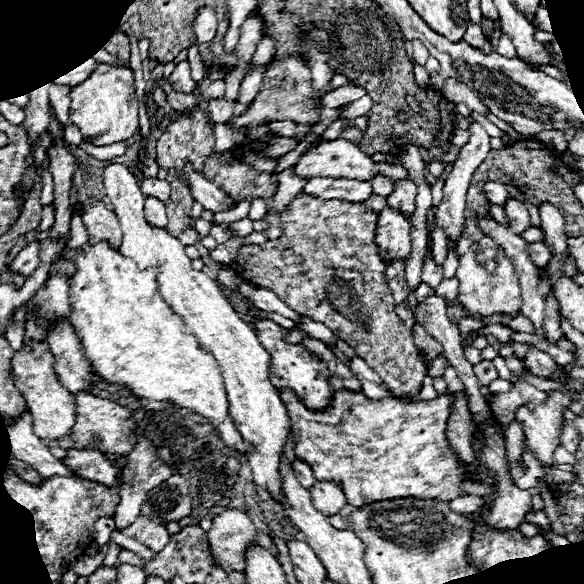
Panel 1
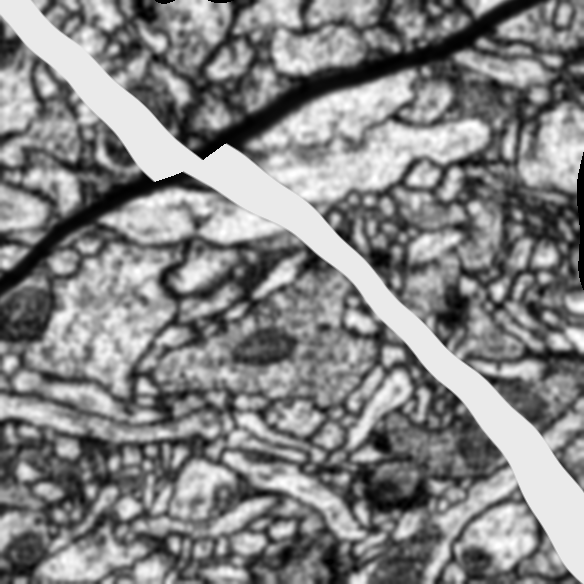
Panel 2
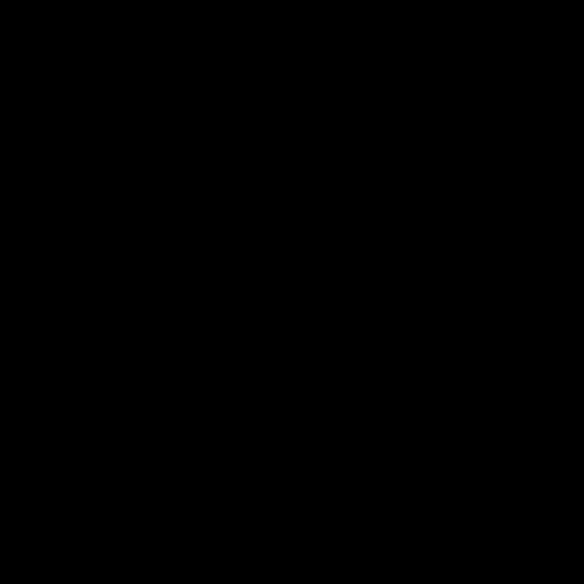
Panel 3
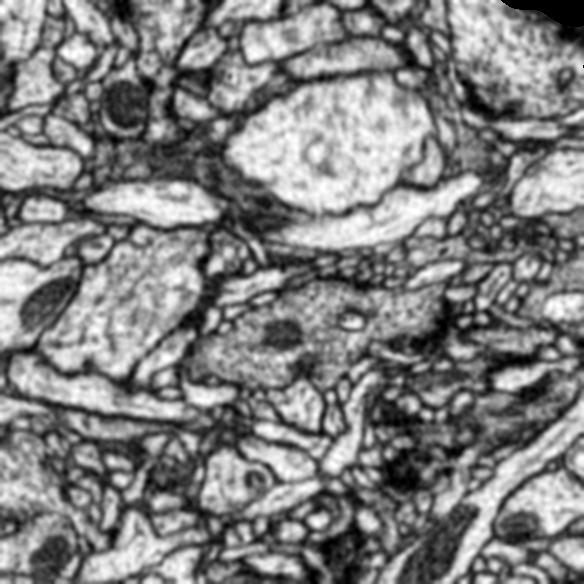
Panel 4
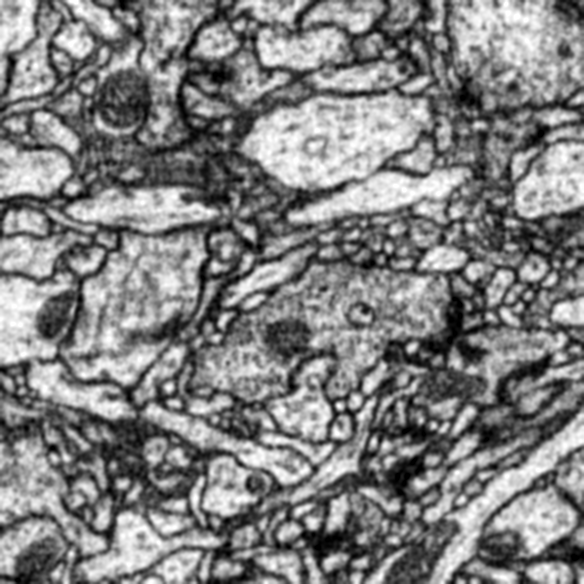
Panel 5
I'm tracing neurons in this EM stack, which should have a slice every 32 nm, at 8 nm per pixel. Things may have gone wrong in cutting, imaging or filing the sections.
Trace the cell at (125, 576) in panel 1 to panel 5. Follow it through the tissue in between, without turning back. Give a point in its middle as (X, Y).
(74, 38)

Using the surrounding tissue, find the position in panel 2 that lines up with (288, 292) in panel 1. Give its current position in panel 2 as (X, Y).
(286, 297)

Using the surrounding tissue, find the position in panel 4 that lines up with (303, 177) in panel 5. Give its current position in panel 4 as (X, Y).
(310, 198)

